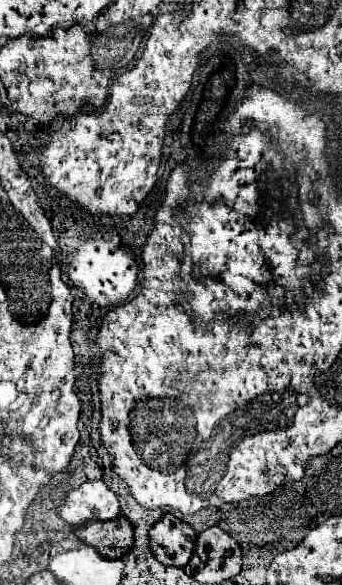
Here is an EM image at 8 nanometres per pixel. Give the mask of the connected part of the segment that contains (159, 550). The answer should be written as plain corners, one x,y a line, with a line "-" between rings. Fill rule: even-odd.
165,513
149,531
151,551
163,565
185,567
197,545
199,533
185,521

